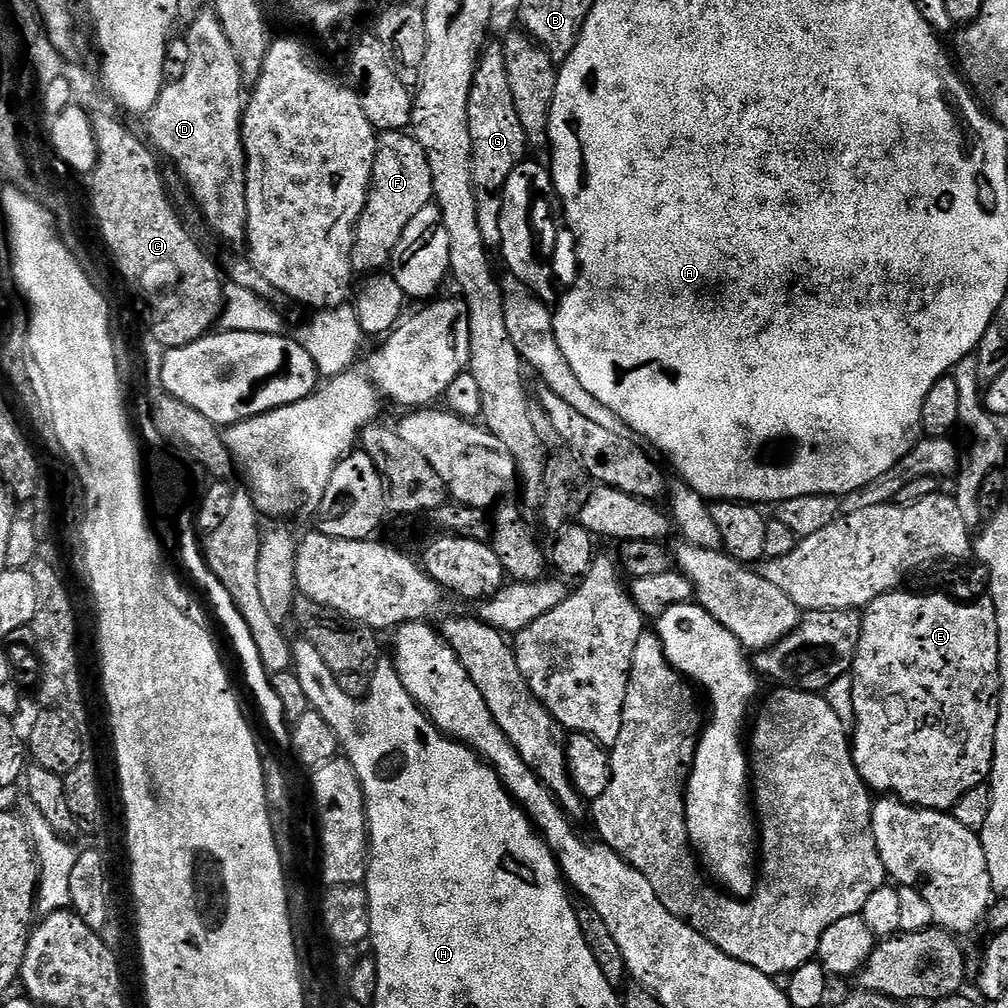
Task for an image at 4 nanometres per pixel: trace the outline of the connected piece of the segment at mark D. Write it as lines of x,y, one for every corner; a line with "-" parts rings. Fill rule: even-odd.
205,10
187,29
190,58
186,74
173,84
165,83
158,102
147,113
151,143
161,157
164,156
180,171
196,208
208,228
224,240
245,239
248,231
248,165
244,154
244,110
246,107
246,81
240,72
240,63
230,46
224,27
217,20
215,11

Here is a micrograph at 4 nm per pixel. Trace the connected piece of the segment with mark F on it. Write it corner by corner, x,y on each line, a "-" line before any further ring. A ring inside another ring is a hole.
407,131
379,133
376,157
372,167
372,185
368,187
368,201
356,224
356,241
352,243
353,273
374,272
370,274
376,274
380,272
379,268
387,269
392,263
392,253
395,252
406,226
410,226
410,220
418,214
418,210
433,203
433,200
430,166
418,141

